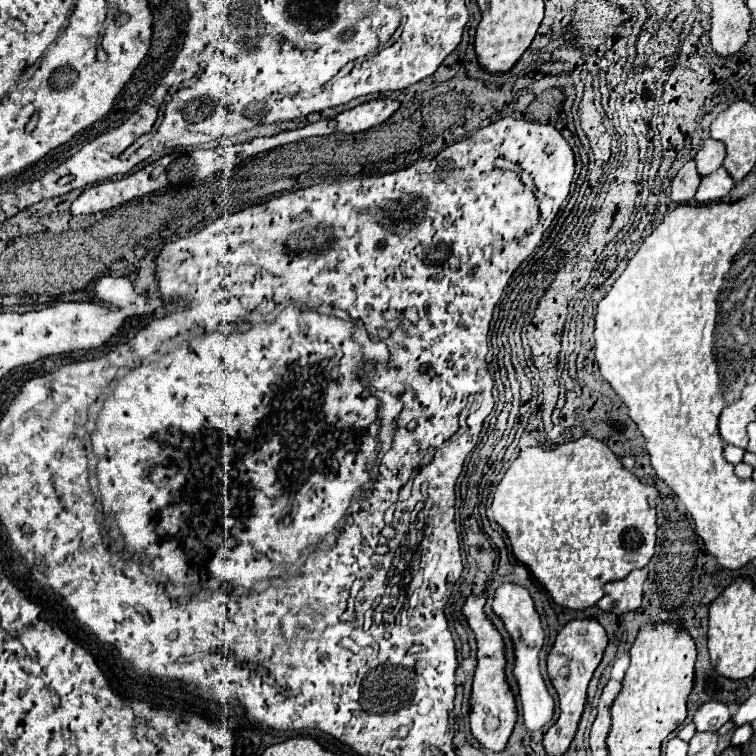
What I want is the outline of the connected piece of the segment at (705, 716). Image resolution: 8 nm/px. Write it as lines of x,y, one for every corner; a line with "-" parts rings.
709,700
707,704
701,704
697,708
693,722
699,732
705,732
705,730
719,730
729,718
731,718
731,714
729,714
729,708
725,702

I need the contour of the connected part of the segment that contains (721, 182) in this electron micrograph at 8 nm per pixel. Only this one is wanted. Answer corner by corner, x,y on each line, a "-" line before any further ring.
719,168
711,176
705,176
701,180
701,186
699,186
697,194
695,194
695,200
697,202
719,200
721,196
727,196
733,186
735,186
735,178
725,168

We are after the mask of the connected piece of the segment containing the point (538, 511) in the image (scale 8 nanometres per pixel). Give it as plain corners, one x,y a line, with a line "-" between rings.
583,436
549,450
521,450
499,482
491,508
497,524
511,542
515,558
547,588
555,604
583,610
601,600
603,584
623,580
631,570
643,568
651,560
657,532
657,498
657,488
643,484
629,472
605,442

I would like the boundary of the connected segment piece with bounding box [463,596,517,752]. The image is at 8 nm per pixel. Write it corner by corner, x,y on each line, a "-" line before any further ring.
469,596
463,606
463,614
467,616
467,622
473,628
477,638
477,670
473,680
473,692
469,698
469,704
471,704
469,718
471,718
471,732
477,738
477,742
493,752
501,752
517,722
517,708
515,708
513,692
505,678
507,658
505,658
503,636
487,618
487,614
483,612
483,606
485,606
485,596

